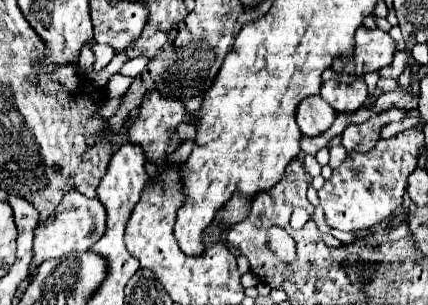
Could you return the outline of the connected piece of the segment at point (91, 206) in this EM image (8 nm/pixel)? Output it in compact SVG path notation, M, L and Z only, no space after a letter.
M68 191L60 201L56 213L48 221L38 223L34 231L34 257L30 269L38 267L42 261L50 257L62 257L68 255L70 251L88 251L104 235L104 225L106 213L104 205L100 205L98 199L88 199L78 191Z

